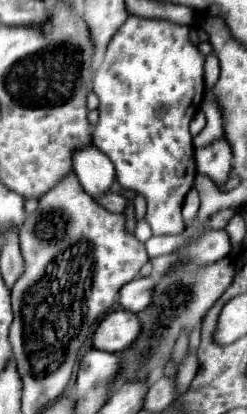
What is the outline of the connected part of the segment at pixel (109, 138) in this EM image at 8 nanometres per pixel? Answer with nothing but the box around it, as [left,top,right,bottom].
[92,16,206,236]

